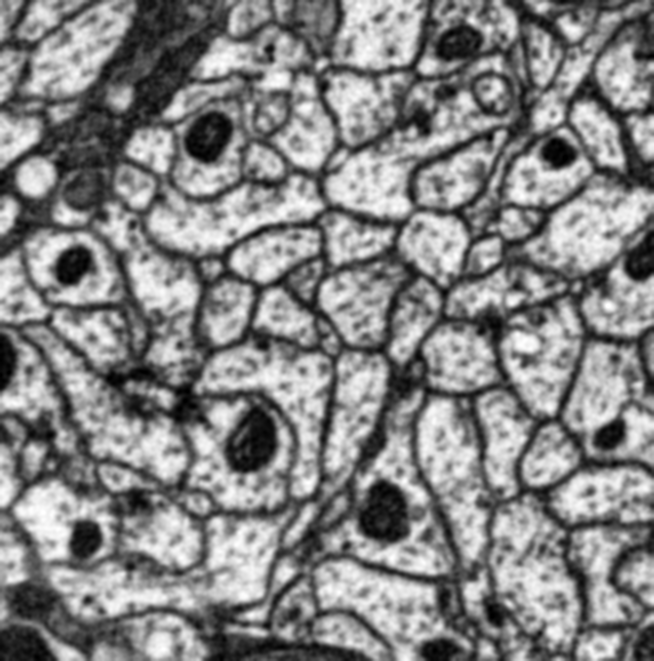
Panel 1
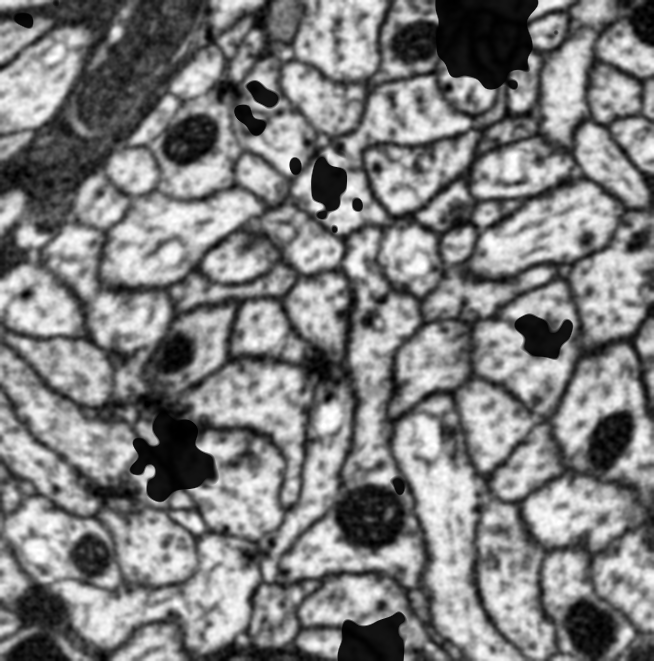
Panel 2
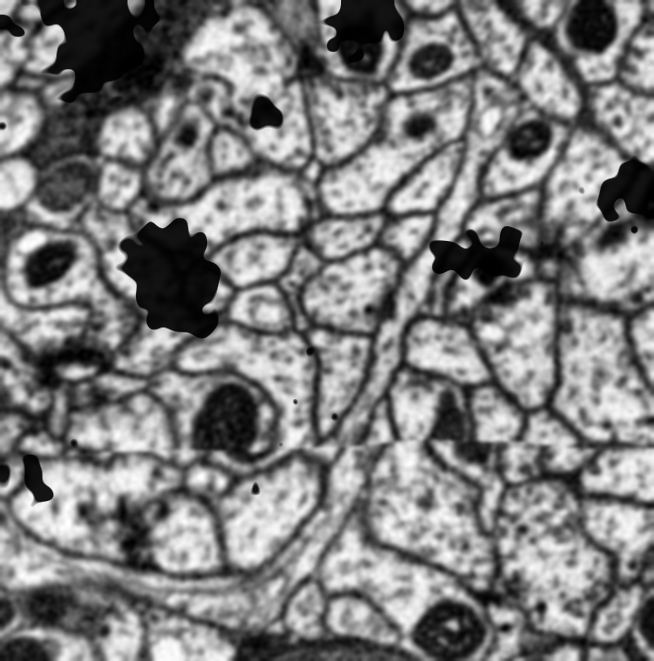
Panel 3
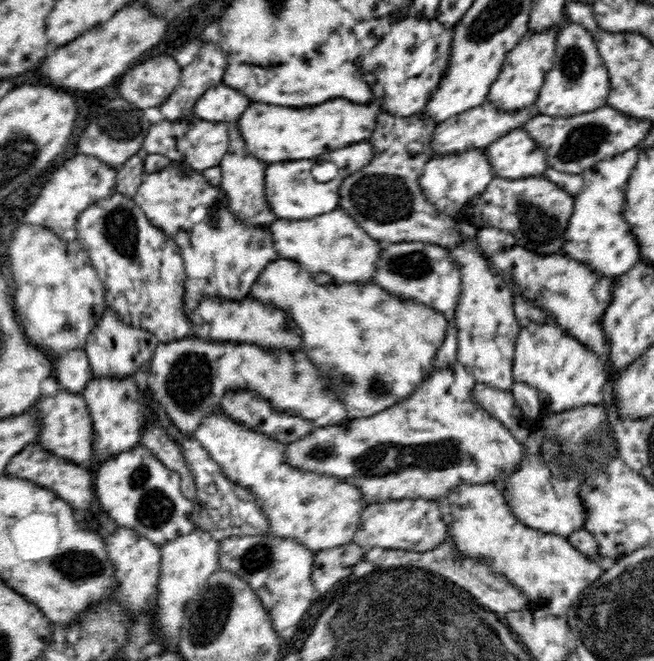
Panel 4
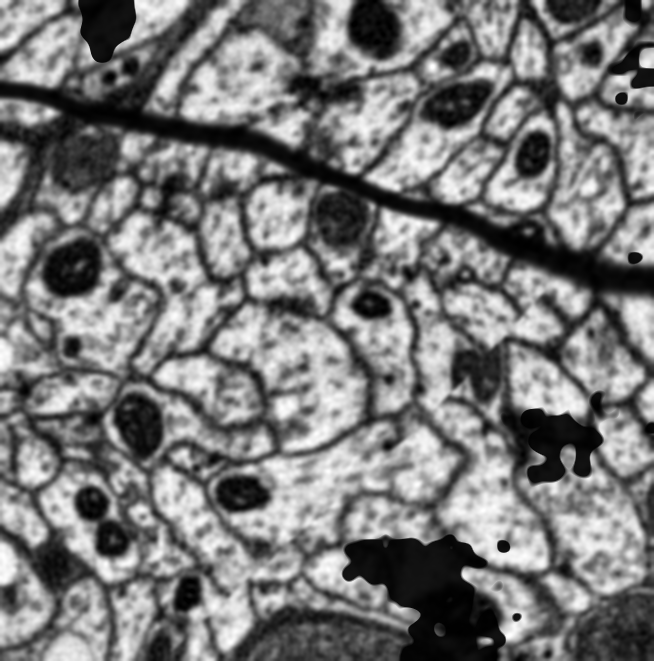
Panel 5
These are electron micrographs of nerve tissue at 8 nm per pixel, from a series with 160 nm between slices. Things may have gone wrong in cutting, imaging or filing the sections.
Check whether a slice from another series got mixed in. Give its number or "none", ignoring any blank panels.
none

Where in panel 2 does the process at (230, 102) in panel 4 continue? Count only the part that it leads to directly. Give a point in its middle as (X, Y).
(254, 172)

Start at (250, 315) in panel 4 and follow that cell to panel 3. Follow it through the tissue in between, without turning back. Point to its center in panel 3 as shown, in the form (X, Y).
(227, 419)

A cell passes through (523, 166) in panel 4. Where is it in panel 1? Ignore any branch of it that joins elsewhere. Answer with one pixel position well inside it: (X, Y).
(437, 245)

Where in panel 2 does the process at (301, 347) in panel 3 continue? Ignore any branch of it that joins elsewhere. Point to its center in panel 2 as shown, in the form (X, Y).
(279, 401)

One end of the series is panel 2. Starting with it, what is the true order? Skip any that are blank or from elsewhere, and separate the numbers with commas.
2, 1, 3, 5, 4

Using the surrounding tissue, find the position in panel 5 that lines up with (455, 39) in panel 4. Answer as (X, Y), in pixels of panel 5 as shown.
(438, 99)

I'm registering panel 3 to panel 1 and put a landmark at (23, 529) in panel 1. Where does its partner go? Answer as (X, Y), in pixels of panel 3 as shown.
(14, 535)

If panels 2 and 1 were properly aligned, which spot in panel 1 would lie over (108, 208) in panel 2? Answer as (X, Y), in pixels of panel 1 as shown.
(133, 197)

